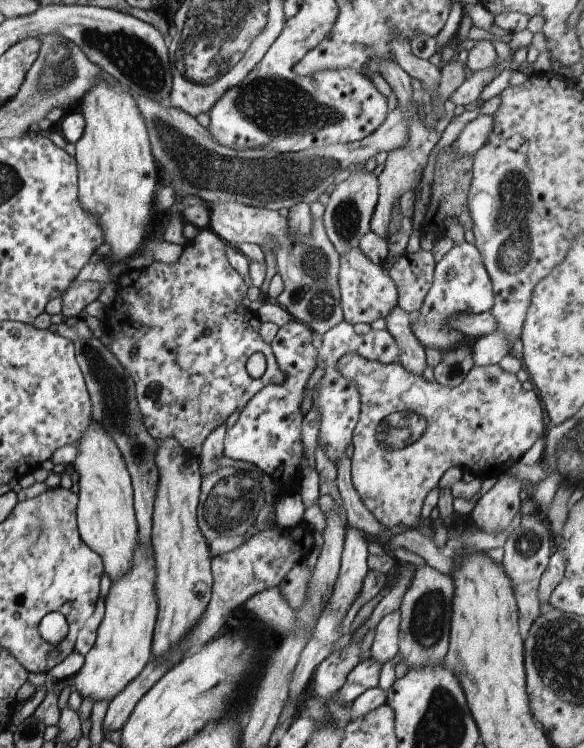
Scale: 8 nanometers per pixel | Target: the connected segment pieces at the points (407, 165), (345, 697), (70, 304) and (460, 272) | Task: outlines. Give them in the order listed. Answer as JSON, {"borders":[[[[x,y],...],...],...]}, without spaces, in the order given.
{"borders":[[[[416,114],[412,120],[409,120],[409,134],[410,140],[404,144],[404,148],[398,148],[398,150],[392,150],[388,153],[385,168],[377,178],[379,182],[379,199],[378,206],[376,206],[376,210],[374,211],[374,216],[372,216],[372,220],[370,221],[370,228],[374,234],[382,240],[386,240],[386,242],[392,237],[389,232],[389,226],[394,202],[399,200],[402,194],[418,186],[423,169],[426,168],[429,154],[433,149],[433,132],[426,128],[425,123],[422,124],[422,122],[420,122]]],[[[372,656],[360,661],[338,691],[338,702],[351,705],[366,690],[378,687],[382,664]]],[[[96,281],[72,282],[62,295],[61,313],[67,318],[76,318],[90,303],[97,302],[104,283]]],[[[464,240],[461,244],[455,244],[435,265],[433,284],[423,306],[417,311],[417,318],[411,320],[410,330],[424,348],[430,346],[442,352],[451,351],[468,338],[459,331],[451,330],[451,327],[447,326],[448,318],[459,313],[478,315],[490,311],[494,302],[493,287],[480,252],[474,244]]]]}

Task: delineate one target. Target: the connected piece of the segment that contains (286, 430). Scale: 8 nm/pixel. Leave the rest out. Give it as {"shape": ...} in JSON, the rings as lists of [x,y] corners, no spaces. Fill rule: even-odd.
{"shape":[[[291,320],[279,327],[276,336],[272,338],[271,346],[278,366],[284,376],[284,382],[279,385],[268,385],[264,390],[260,390],[248,406],[240,412],[238,420],[224,437],[224,456],[234,460],[247,460],[257,465],[263,472],[273,477],[275,484],[278,486],[278,498],[272,503],[274,506],[283,497],[289,494],[300,492],[302,482],[302,468],[300,462],[304,458],[304,446],[302,446],[302,422],[304,414],[300,412],[303,395],[306,391],[306,385],[312,372],[316,369],[316,346],[314,332],[303,322]]]}

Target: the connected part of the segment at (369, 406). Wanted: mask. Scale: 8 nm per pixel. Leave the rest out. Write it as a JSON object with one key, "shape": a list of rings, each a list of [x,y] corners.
{"shape":[[[348,352],[348,354],[344,354],[338,360],[338,372],[344,378],[348,378],[350,382],[356,384],[356,388],[360,392],[360,402],[362,402],[359,419],[354,427],[352,436],[354,452],[351,458],[351,481],[364,506],[370,510],[376,520],[386,529],[394,528],[394,526],[416,528],[416,524],[421,518],[421,508],[424,505],[425,498],[436,486],[439,486],[440,479],[450,468],[462,467],[464,471],[472,473],[475,479],[500,478],[500,476],[510,472],[520,462],[523,455],[532,448],[532,445],[543,434],[544,418],[542,418],[542,410],[536,392],[524,390],[517,376],[505,372],[499,365],[474,366],[466,374],[464,381],[459,386],[453,388],[441,386],[436,382],[428,382],[422,375],[410,374],[408,370],[404,370],[400,362],[382,364],[381,362],[374,361],[372,358],[365,357],[361,353],[356,354],[356,352]]]}

